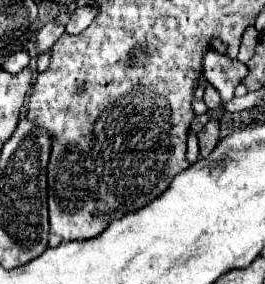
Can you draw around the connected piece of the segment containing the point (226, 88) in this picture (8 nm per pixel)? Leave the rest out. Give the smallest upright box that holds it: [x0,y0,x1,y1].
[204,50,246,104]

